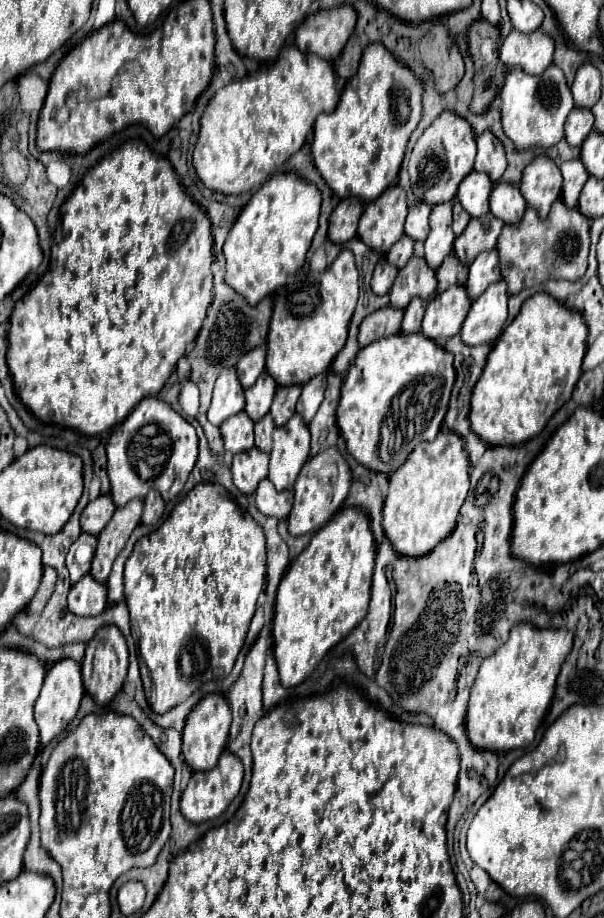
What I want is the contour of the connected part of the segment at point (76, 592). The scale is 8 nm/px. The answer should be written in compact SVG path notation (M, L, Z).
M90 575L82 577L76 585L72 585L68 593L68 609L74 615L88 617L100 615L108 607L106 585L94 581Z

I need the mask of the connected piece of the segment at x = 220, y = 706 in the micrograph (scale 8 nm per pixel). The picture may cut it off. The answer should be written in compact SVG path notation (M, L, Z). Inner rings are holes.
M206 695L188 715L186 725L184 725L184 735L182 735L182 755L186 765L192 771L210 771L214 769L218 757L226 749L228 743L228 731L230 731L230 721L232 721L232 711L228 707L228 701L218 695Z

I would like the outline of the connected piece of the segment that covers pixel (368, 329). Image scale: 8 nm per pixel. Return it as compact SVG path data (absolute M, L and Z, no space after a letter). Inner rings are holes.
M382 307L370 315L366 315L360 323L358 329L358 345L366 347L372 341L378 341L386 335L396 335L400 333L400 323L402 323L402 309L394 307Z

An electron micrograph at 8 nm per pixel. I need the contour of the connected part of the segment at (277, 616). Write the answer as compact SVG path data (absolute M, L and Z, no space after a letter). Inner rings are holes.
M360 509L338 511L310 541L310 545L290 563L286 575L280 581L275 601L274 623L272 623L272 651L280 681L284 687L300 685L320 663L320 659L356 625L366 617L370 605L370 587L374 571L376 545L370 533L370 519Z

